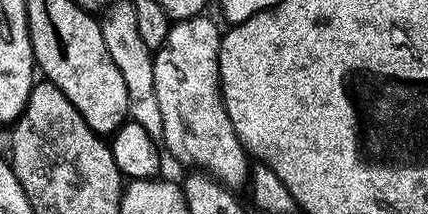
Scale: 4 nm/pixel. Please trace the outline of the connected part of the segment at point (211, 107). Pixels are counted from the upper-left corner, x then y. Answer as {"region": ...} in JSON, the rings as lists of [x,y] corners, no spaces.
{"region":[[[200,16],[197,18],[190,18],[184,22],[175,22],[171,27],[168,39],[165,44],[155,54],[155,79],[157,80],[157,100],[161,104],[161,120],[163,121],[163,136],[161,139],[162,145],[165,147],[166,153],[176,158],[183,166],[195,166],[196,171],[204,174],[210,174],[211,177],[216,178],[222,182],[229,190],[236,192],[242,191],[243,186],[248,185],[251,172],[253,169],[252,159],[249,157],[247,149],[241,144],[241,140],[237,136],[237,128],[233,128],[233,120],[229,120],[229,112],[223,103],[223,86],[219,82],[219,61],[221,60],[221,44],[223,43],[224,31],[219,30],[219,26],[213,19],[207,18],[208,16]]]}

